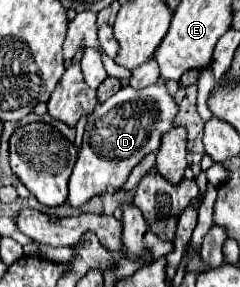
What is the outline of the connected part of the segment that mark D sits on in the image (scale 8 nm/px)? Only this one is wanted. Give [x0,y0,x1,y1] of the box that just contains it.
[68,83,178,209]

